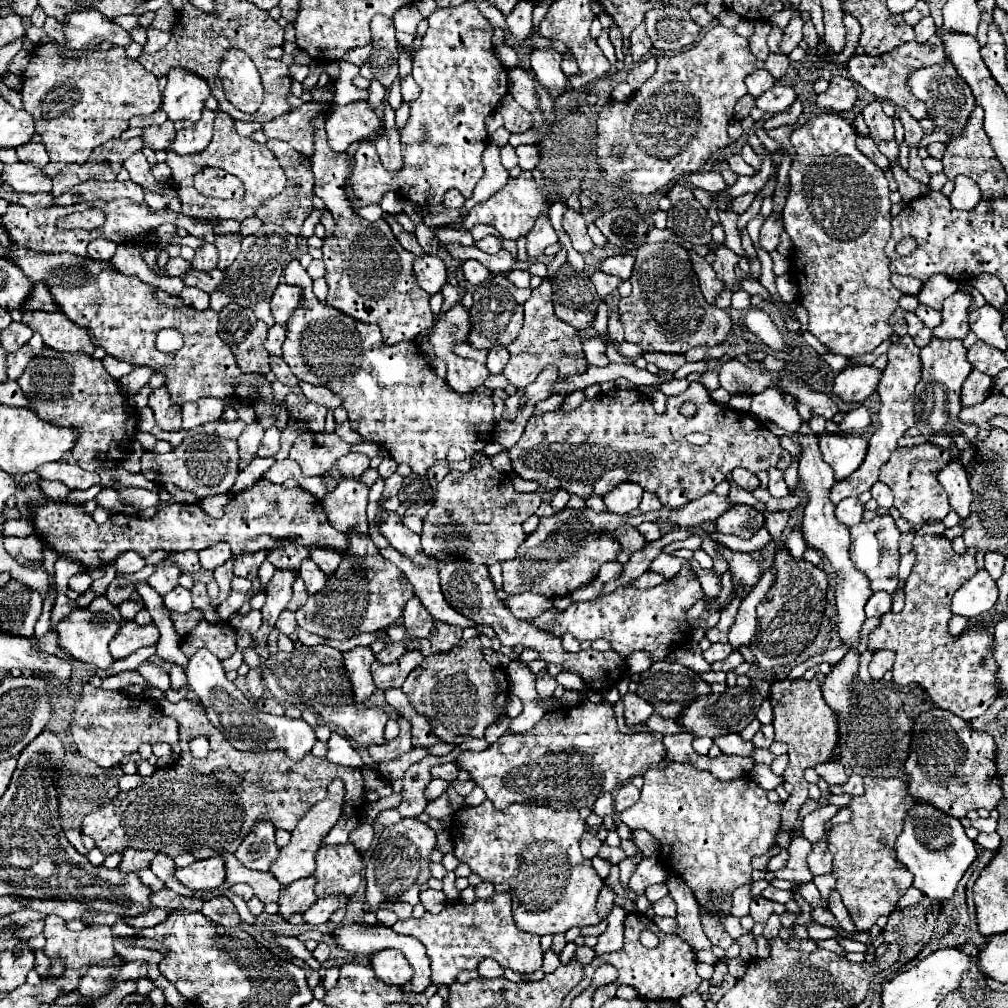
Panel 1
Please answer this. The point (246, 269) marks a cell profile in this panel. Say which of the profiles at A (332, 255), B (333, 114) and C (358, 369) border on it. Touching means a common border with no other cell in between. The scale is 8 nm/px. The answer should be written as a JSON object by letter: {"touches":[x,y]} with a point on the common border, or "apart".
{"A":"apart","B":"apart","C":{"touches":[286,267]}}

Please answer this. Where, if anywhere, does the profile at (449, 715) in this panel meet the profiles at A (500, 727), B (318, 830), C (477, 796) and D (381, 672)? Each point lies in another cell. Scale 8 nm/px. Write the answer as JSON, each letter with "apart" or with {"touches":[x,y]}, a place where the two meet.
{"A":{"touches":[492,724]},"B":"apart","C":"apart","D":{"touches":[412,670]}}

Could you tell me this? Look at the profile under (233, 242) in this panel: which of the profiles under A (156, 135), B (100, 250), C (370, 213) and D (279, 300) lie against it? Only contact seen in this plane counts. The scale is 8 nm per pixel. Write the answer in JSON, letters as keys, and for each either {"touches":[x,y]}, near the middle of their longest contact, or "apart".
{"A":"apart","B":"apart","C":"apart","D":"apart"}

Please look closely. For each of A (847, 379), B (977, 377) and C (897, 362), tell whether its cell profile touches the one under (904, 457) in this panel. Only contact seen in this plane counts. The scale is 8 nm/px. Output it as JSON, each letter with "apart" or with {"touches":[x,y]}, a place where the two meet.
{"A":"apart","B":"apart","C":{"touches":[885,462]}}

